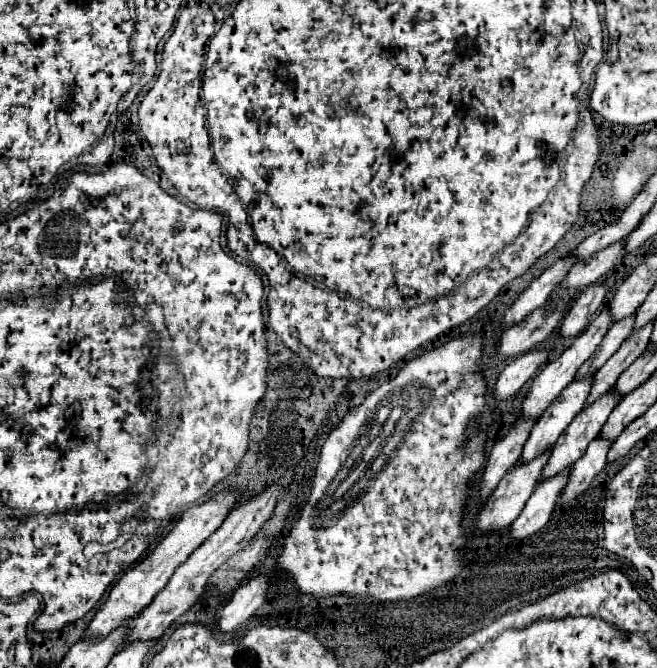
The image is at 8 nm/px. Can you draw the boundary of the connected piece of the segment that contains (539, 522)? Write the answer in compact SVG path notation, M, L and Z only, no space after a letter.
M569 468L555 474L553 478L543 480L533 490L531 498L527 500L523 512L511 526L511 538L527 538L535 532L539 532L551 518L551 512L555 508L555 502L559 500L565 484L569 478Z

